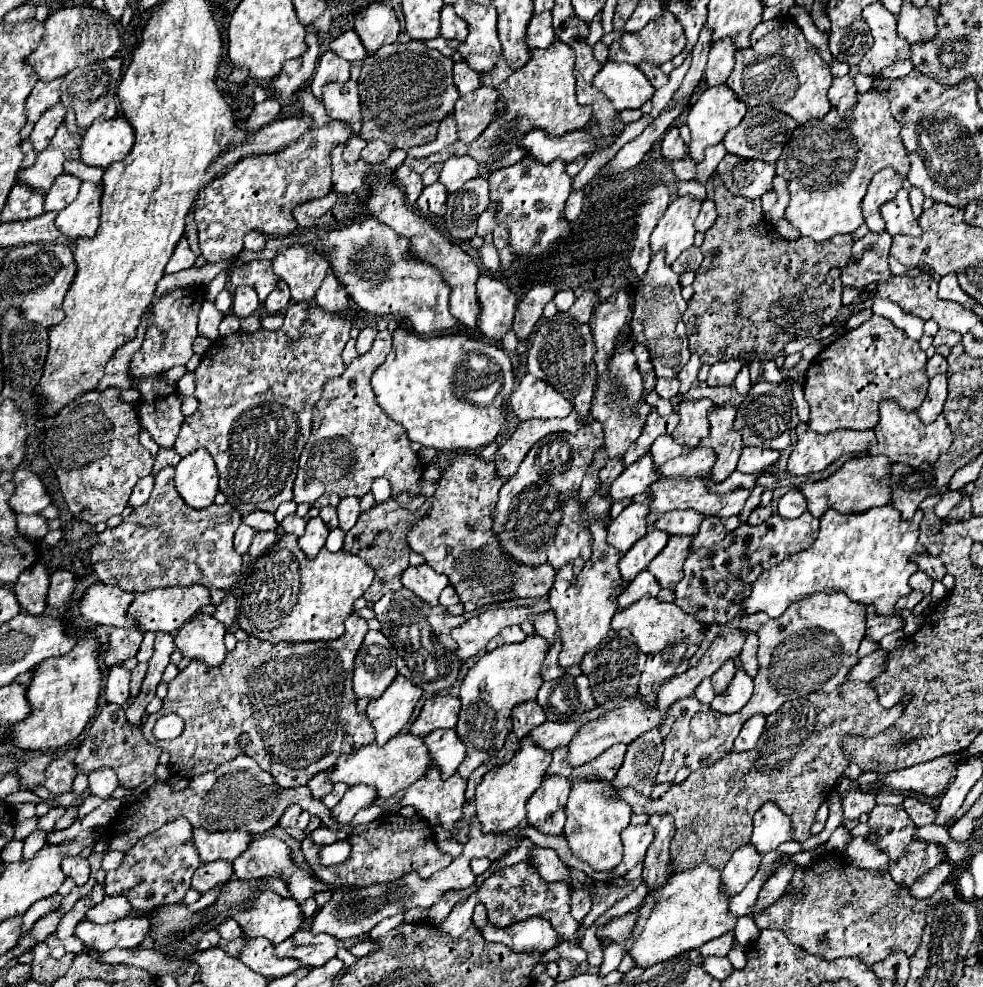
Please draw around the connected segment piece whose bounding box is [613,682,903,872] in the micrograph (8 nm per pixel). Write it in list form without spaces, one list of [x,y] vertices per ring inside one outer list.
[[[847,682],[831,694],[811,692],[801,700],[783,704],[767,718],[767,726],[751,752],[729,752],[719,762],[691,772],[685,782],[671,784],[661,798],[645,798],[633,792],[633,788],[613,790],[617,798],[633,808],[633,814],[661,812],[673,816],[677,828],[671,840],[673,872],[693,868],[701,862],[723,870],[731,854],[749,842],[753,814],[767,800],[777,802],[791,818],[793,838],[797,842],[807,840],[819,804],[825,802],[835,778],[849,764],[841,752],[841,738],[845,734],[877,736],[895,724],[901,712],[901,706],[893,706],[891,710],[883,708],[871,684]]]

